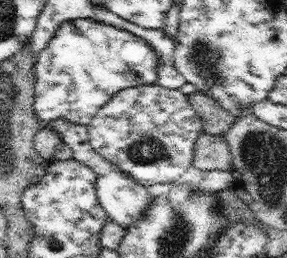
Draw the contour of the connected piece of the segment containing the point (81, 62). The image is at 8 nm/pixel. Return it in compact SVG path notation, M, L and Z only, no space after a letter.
M90 18L67 20L54 33L52 40L42 50L33 64L34 102L33 111L38 120L48 127L53 120L66 119L70 123L90 124L93 116L118 91L136 85L154 84L157 82L159 56L152 45L129 30L116 28Z

